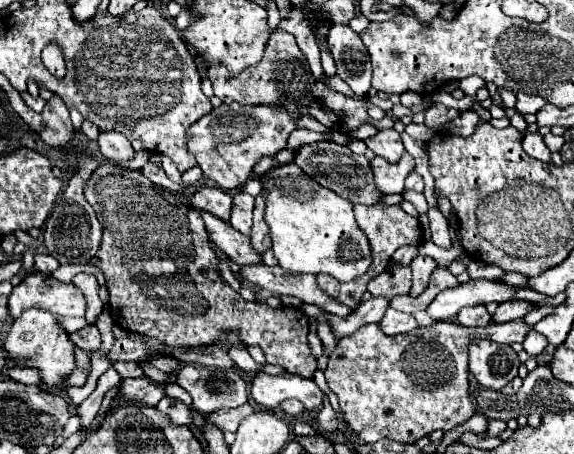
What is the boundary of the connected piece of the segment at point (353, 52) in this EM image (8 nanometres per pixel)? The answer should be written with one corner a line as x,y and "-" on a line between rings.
334,24
330,28
330,40
328,50
336,62
338,76
358,94
366,96
370,90
370,78
372,78
372,66
370,66
370,54
356,32
352,32
350,26

